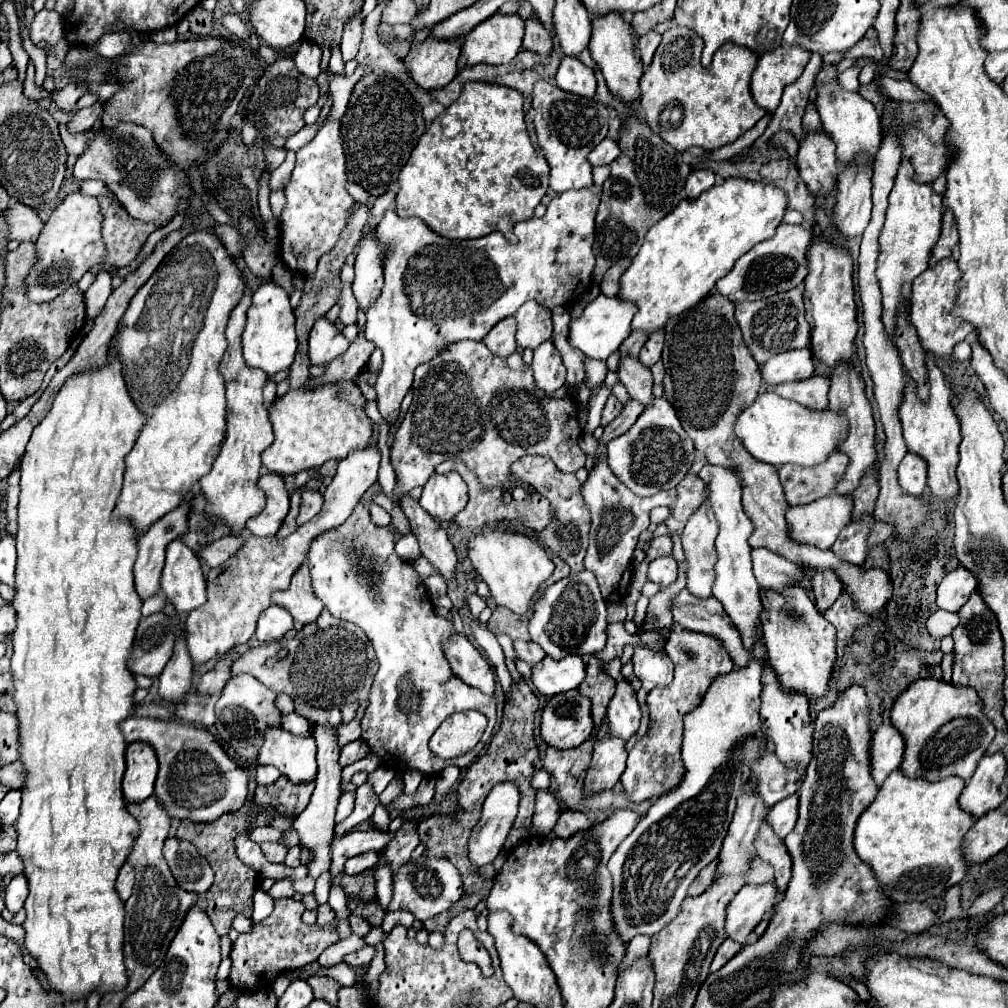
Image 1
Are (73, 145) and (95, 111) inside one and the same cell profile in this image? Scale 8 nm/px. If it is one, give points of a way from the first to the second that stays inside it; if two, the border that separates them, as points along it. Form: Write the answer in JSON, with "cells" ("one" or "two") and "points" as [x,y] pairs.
{"cells":"two","points":[[67,124],[68,131],[72,134],[86,133],[94,129]]}

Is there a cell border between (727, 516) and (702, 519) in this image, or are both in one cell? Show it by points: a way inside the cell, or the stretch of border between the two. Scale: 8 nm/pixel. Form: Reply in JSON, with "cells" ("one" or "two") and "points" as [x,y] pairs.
{"cells":"two","points":[[707,494],[709,502],[712,504],[713,514],[719,523],[719,533],[715,540],[717,561],[714,567],[715,579],[712,587],[712,596]]}

